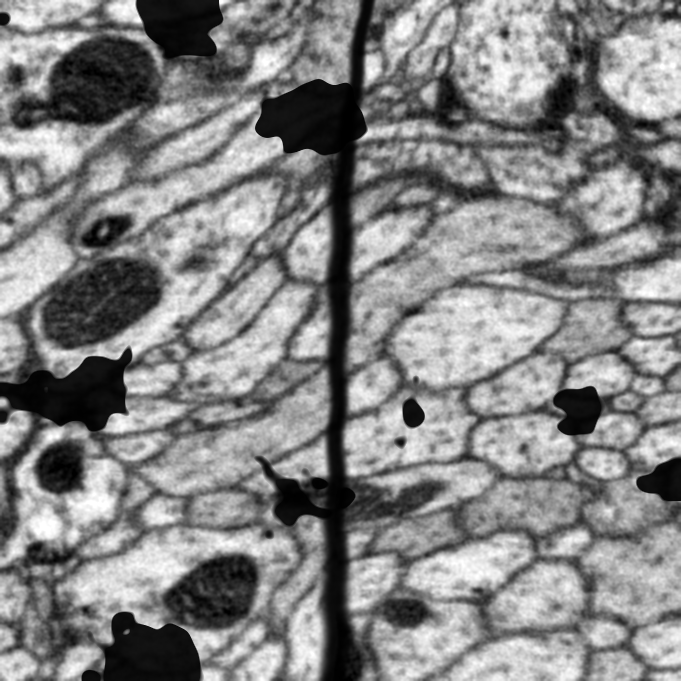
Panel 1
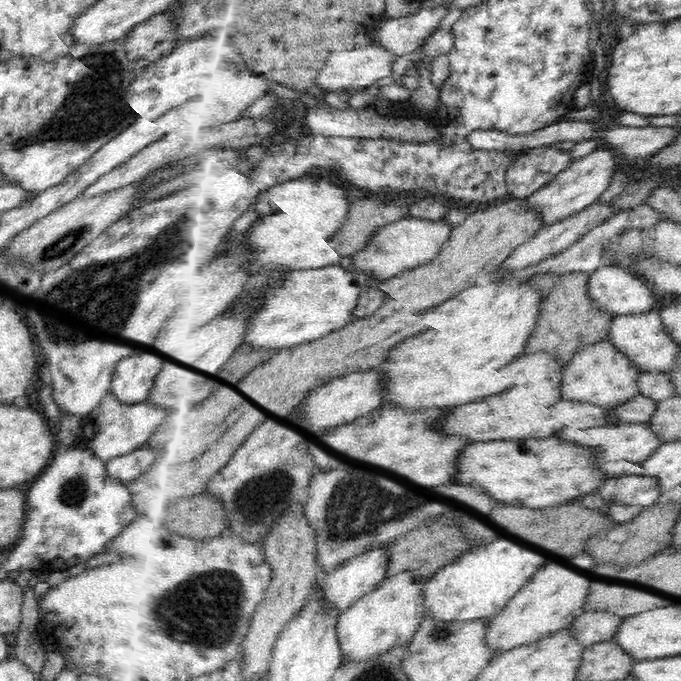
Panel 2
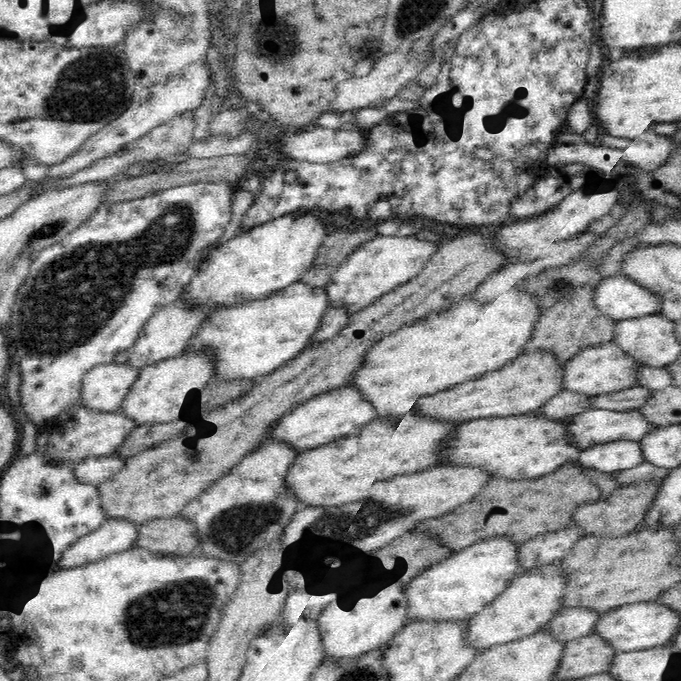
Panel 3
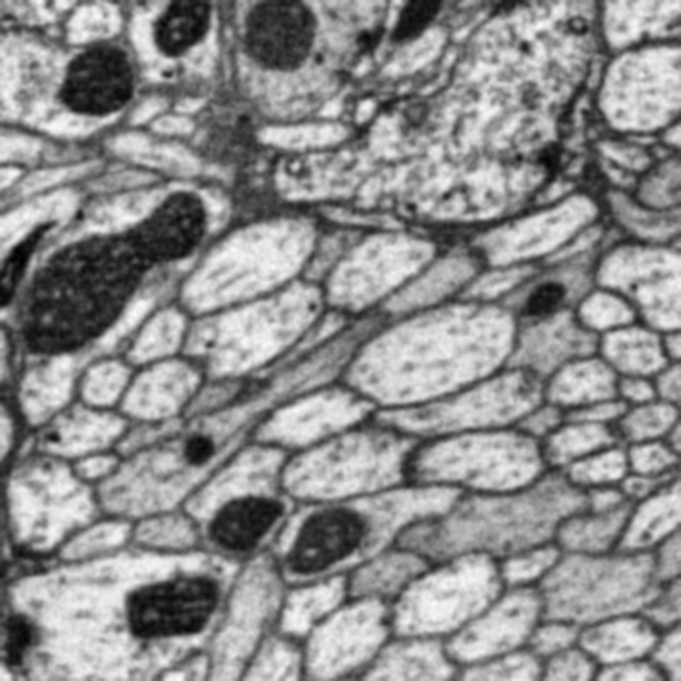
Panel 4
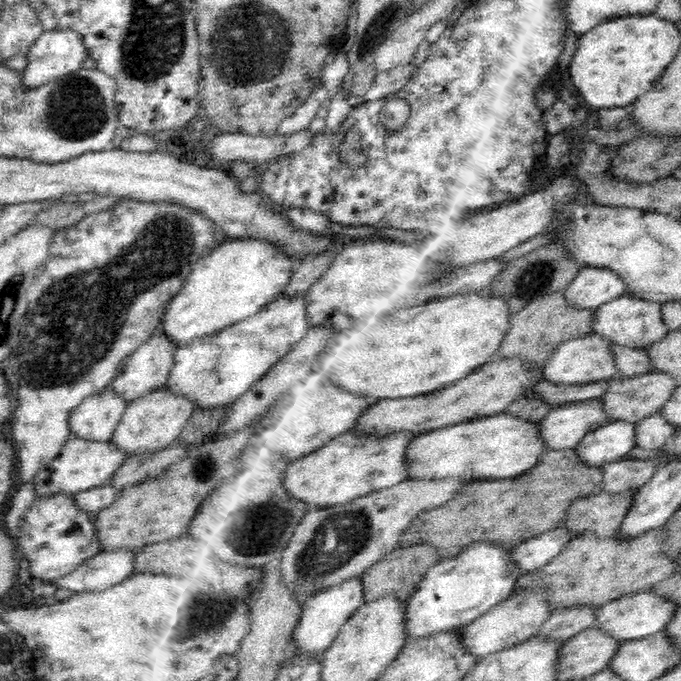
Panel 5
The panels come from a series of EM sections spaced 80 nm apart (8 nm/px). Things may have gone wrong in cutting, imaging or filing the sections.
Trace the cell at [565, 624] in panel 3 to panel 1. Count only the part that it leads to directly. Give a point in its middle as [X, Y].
[603, 631]

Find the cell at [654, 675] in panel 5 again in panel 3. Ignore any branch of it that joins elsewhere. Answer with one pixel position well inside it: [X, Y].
[647, 671]

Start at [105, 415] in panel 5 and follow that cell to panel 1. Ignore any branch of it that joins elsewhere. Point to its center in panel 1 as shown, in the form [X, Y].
[145, 380]

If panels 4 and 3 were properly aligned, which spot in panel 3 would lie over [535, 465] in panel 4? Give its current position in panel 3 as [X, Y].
[542, 456]

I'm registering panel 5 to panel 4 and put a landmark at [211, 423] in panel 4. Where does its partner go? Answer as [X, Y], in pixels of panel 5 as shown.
[215, 439]

